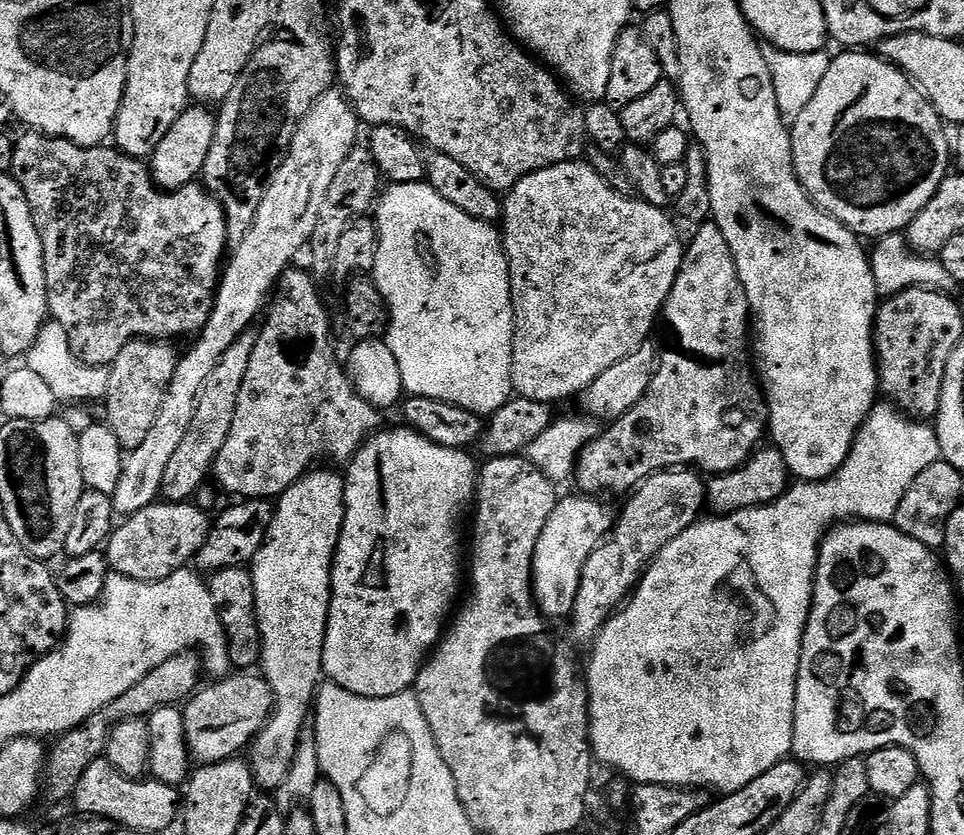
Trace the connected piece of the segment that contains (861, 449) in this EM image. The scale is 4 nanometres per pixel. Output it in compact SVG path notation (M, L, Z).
M880 402L873 408L867 422L857 432L852 452L846 458L846 462L829 480L809 480L807 482L793 483L788 491L781 494L774 502L759 504L756 508L743 508L737 512L729 512L727 515L720 514L712 518L716 520L701 518L696 523L691 524L682 534L678 534L678 538L674 538L674 542L670 542L670 546L666 546L655 556L652 563L649 564L648 569L645 570L639 584L637 584L635 592L628 597L623 607L612 613L609 620L605 622L603 630L591 645L591 648L593 647L592 665L589 668L587 665L586 668L586 687L588 690L588 739L592 741L593 757L599 763L601 760L602 763L609 764L612 768L617 768L621 772L617 772L621 777L627 778L636 784L670 784L673 788L702 788L711 790L713 793L715 793L714 791L720 792L716 794L727 794L742 790L746 786L750 786L750 782L754 782L754 778L762 778L762 774L770 771L779 760L789 759L792 751L792 727L794 726L794 702L796 701L796 665L800 651L804 645L804 631L808 625L808 615L812 609L812 587L816 584L816 564L820 560L820 541L828 535L833 526L841 522L891 521L898 510L898 502L902 502L902 494L906 494L906 490L910 490L910 482L914 482L914 478L918 478L918 474L922 474L922 470L926 470L926 466L930 466L938 459L941 459L940 443L936 437L936 429L931 423L913 420L911 416L905 416L899 408L893 406L891 403Z

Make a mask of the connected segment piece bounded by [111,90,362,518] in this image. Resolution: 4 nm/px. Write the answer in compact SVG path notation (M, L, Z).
M340 90L327 92L316 100L298 126L288 155L268 182L266 198L262 198L250 230L239 237L240 245L237 246L236 253L234 248L223 269L216 301L212 304L212 313L206 326L195 337L196 345L176 361L174 378L170 378L166 398L162 398L162 410L158 410L153 428L146 433L142 446L127 453L118 486L111 493L117 517L127 518L138 510L146 510L146 506L157 503L166 465L178 450L182 438L186 438L190 422L194 422L198 398L202 394L202 382L210 378L210 370L218 366L222 354L226 354L226 350L251 329L248 327L252 323L257 323L274 289L279 285L280 277L287 268L293 267L295 260L292 259L303 248L305 251L309 247L330 185L334 183L342 162L346 162L346 158L358 146L359 140L356 139L360 136L360 128L362 129L360 117L352 109L348 97Z

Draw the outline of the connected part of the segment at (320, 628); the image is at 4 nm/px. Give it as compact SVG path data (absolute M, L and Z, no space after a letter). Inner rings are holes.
M319 468L310 470L275 501L264 544L250 565L262 638L259 667L276 703L266 726L250 745L252 773L264 790L282 786L322 683L322 654L332 601L332 560L344 525L345 477Z

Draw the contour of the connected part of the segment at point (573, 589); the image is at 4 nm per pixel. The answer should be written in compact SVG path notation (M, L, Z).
M575 494L557 499L554 506L554 514L546 518L546 526L542 526L542 538L538 538L538 546L534 550L532 559L532 586L536 593L536 604L540 612L548 617L549 621L567 621L574 610L574 602L578 598L578 586L582 578L582 570L586 566L586 558L598 550L598 546L604 543L612 535L612 529L618 519L617 513L612 512L608 504L603 504L600 498L592 494Z

